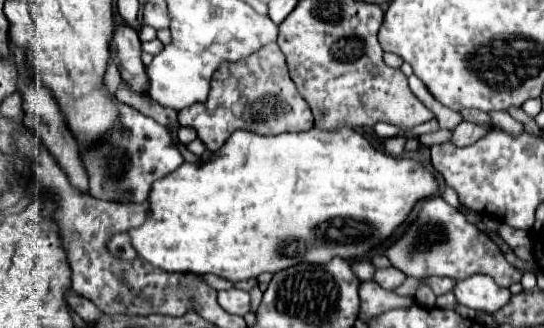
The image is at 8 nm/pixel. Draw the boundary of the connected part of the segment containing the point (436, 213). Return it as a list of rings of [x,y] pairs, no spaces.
[[[442,196],[428,198],[420,210],[420,218],[384,254],[390,258],[392,266],[414,278],[450,276],[462,280],[472,274],[486,274],[492,276],[502,288],[510,288],[522,278],[522,272],[506,262],[500,248],[484,232],[472,226],[456,208],[444,202]]]

